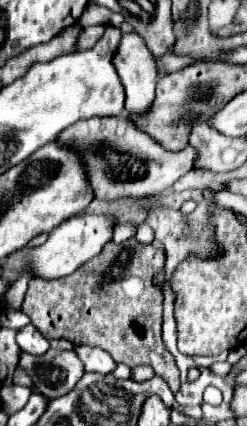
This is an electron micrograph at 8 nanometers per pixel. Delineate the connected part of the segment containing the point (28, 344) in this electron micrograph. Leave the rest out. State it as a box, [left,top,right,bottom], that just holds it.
[18,325,48,355]

